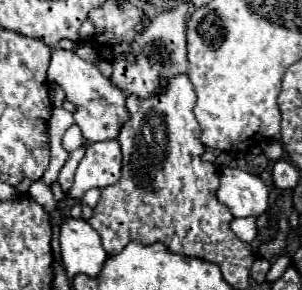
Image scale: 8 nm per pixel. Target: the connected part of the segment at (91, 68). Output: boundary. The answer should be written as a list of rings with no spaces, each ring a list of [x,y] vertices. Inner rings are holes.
[[[53,47],[51,49],[51,61],[47,69],[47,79],[53,83],[59,83],[67,95],[67,101],[77,105],[75,111],[75,123],[81,127],[83,137],[89,143],[115,139],[119,135],[121,125],[129,119],[129,111],[125,109],[125,93],[111,85],[107,77],[101,75],[97,65],[83,61],[73,51]]]

